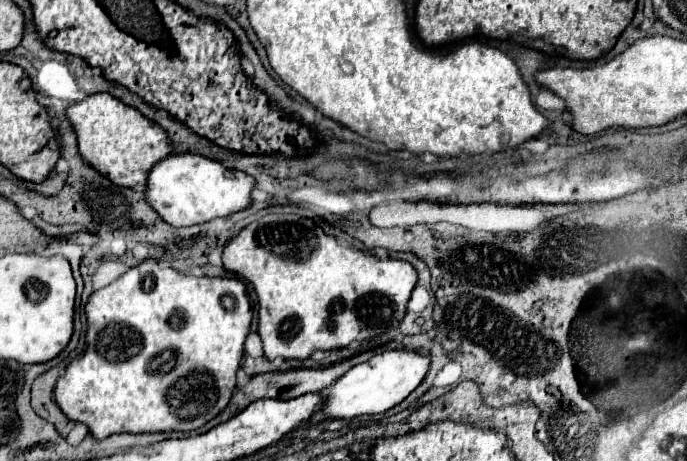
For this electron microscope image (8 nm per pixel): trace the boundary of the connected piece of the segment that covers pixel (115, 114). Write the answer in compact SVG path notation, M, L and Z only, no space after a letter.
M92 93L86 99L72 103L66 109L66 117L76 133L80 157L116 185L146 185L146 175L152 165L172 153L166 133L156 123L148 121L134 107L124 105L110 93Z

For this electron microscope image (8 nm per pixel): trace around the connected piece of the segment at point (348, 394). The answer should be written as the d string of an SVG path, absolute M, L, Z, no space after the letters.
M392 349L384 351L382 355L374 355L370 361L352 367L332 385L322 389L322 405L314 415L322 419L354 419L360 415L374 415L384 413L404 401L424 379L430 365L430 357L406 351L406 349Z

